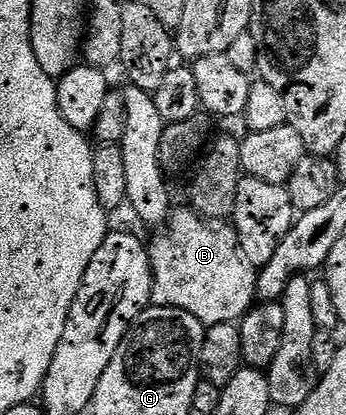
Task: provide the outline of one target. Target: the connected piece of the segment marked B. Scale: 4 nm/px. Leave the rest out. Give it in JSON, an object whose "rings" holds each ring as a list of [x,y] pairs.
{"rings":[[[190,207],[179,213],[179,249],[154,249],[151,255],[151,300],[160,309],[189,311],[193,319],[205,327],[217,323],[238,322],[256,304],[256,266],[250,265],[239,249],[239,240],[234,228],[227,223],[212,223]]]}

